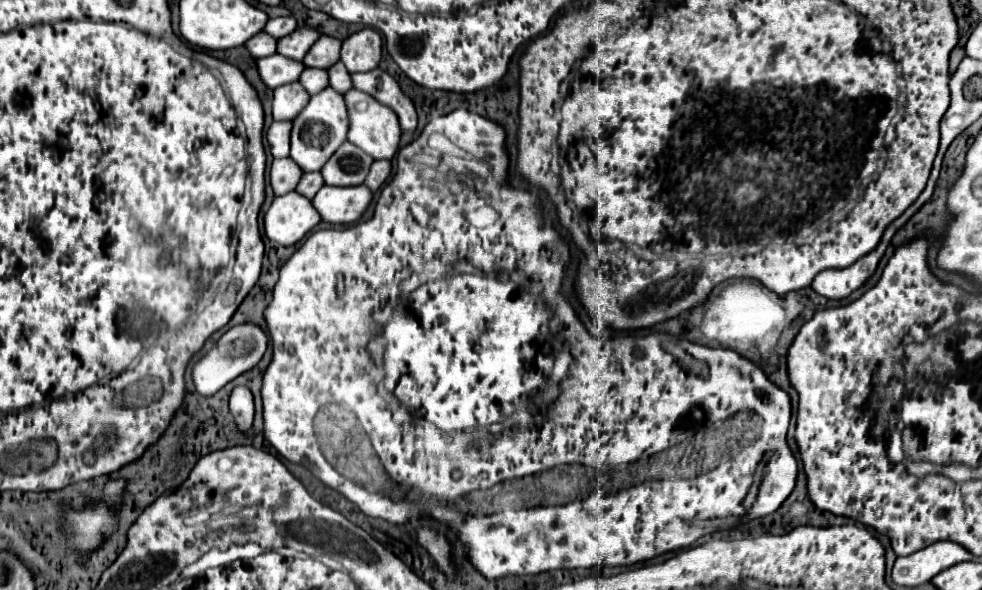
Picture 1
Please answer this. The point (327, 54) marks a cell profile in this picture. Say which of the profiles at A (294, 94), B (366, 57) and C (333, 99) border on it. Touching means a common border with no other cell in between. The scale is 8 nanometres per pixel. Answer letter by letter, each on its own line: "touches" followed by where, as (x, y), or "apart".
A: apart
B: touches (340, 50)
C: apart

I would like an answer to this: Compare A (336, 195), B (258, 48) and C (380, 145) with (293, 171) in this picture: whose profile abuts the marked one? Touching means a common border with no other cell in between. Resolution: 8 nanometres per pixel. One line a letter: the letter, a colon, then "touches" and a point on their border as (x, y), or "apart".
A: apart
B: apart
C: apart

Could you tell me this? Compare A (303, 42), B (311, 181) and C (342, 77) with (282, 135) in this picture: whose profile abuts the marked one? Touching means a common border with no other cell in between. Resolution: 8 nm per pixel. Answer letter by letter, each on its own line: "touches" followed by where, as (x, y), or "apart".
A: apart
B: apart
C: apart

